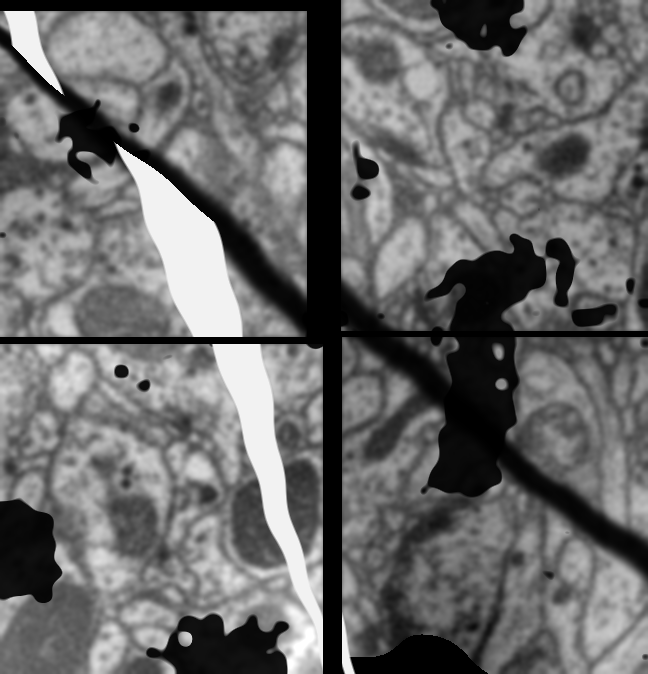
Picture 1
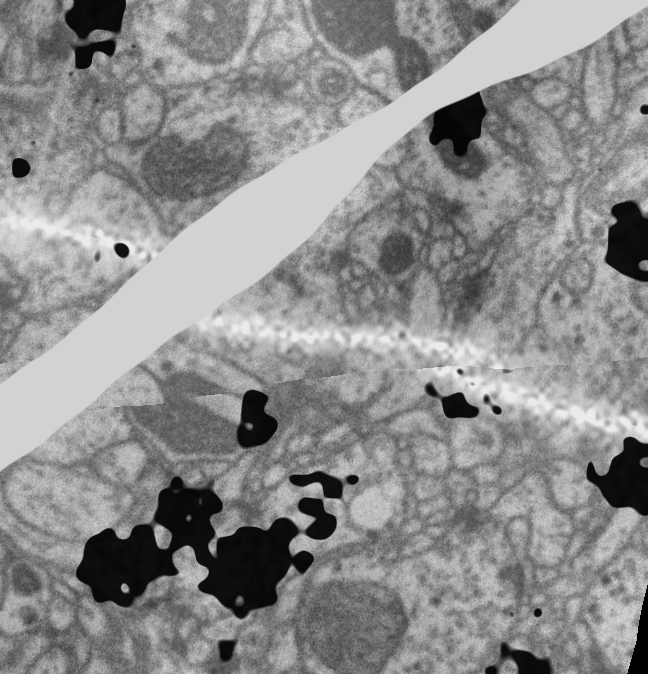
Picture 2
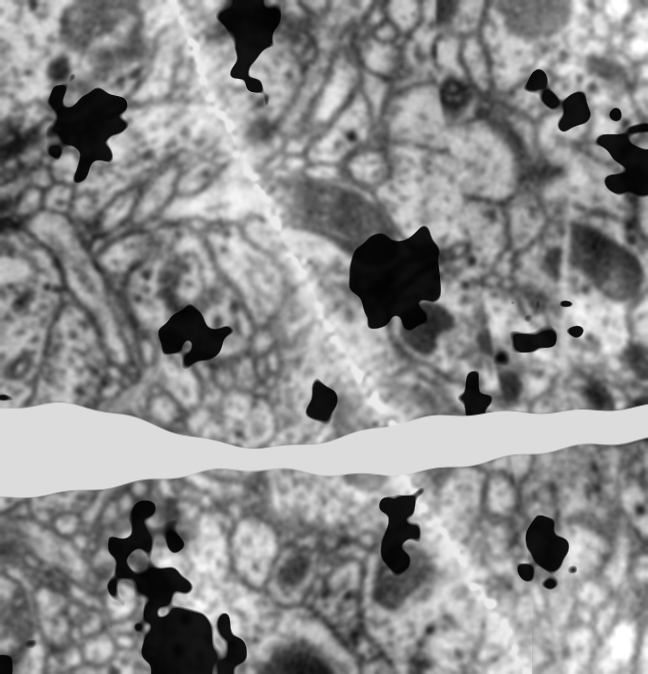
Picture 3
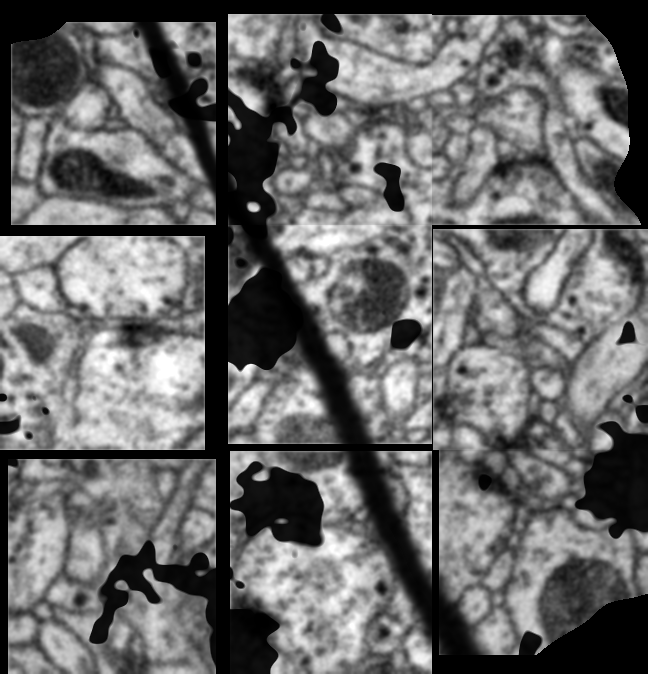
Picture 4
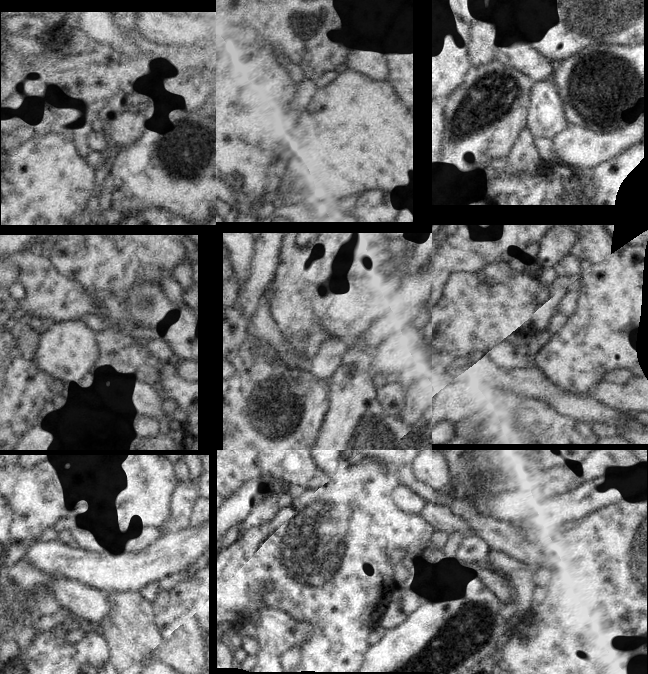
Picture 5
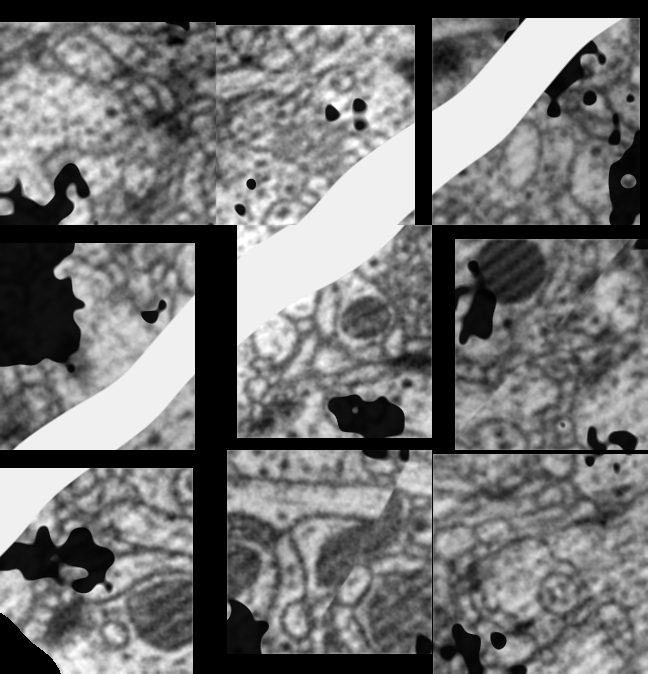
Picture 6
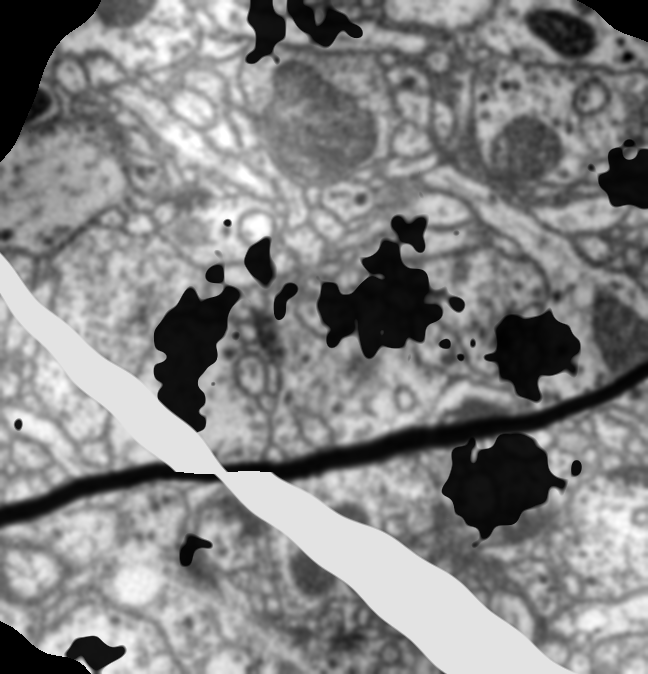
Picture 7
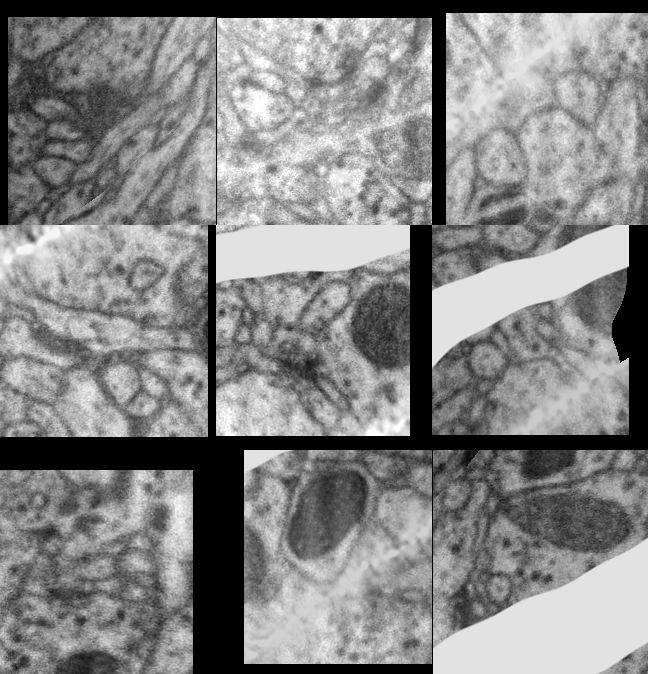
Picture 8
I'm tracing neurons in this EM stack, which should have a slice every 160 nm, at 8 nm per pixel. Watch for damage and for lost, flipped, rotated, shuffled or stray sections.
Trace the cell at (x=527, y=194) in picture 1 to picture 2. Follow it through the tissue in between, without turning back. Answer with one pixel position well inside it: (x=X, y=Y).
(x=474, y=438)

